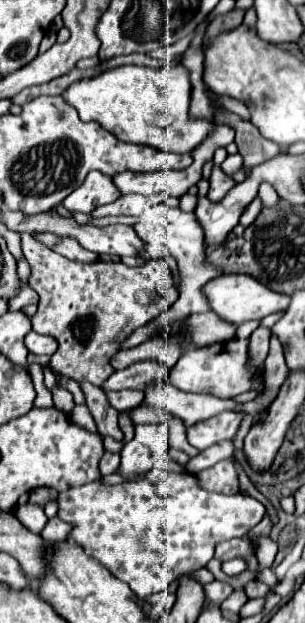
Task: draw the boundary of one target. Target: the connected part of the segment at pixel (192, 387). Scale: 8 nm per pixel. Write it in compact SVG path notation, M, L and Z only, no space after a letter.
M230 339L224 343L214 343L186 353L176 367L170 371L170 383L182 391L212 393L220 399L232 399L246 391L264 393L264 375L260 367L248 365L248 345L250 339Z

